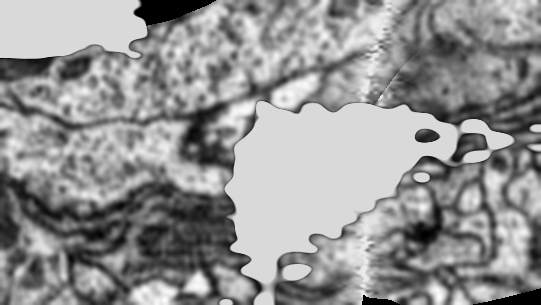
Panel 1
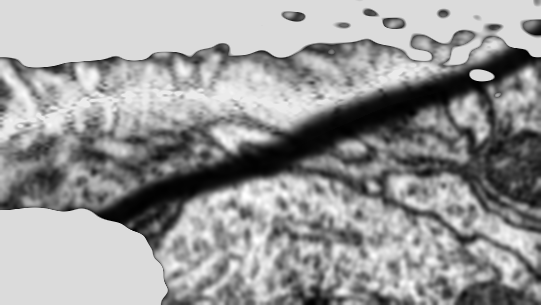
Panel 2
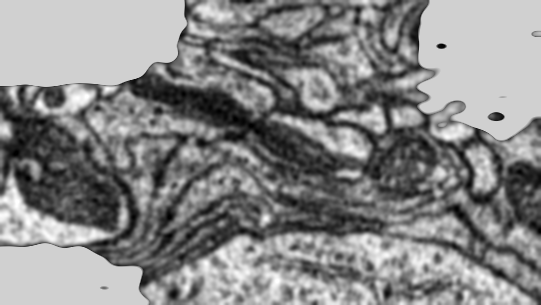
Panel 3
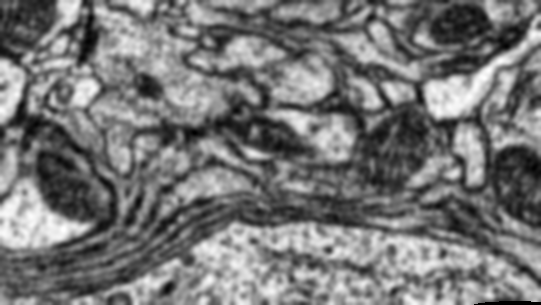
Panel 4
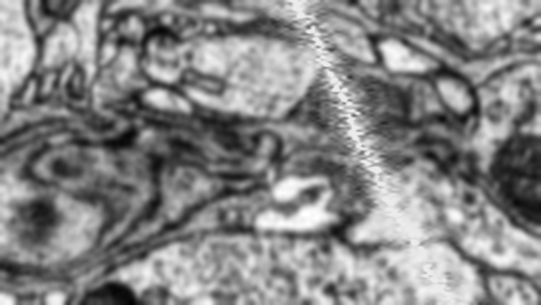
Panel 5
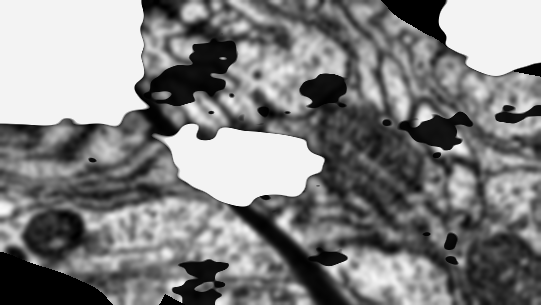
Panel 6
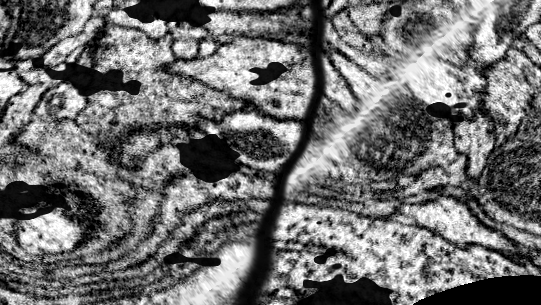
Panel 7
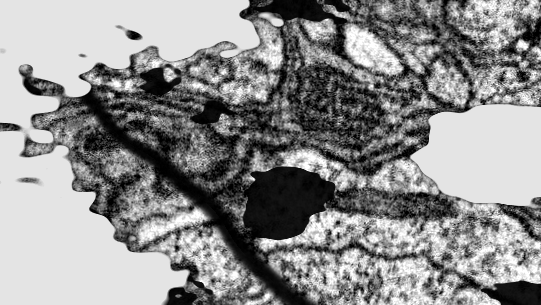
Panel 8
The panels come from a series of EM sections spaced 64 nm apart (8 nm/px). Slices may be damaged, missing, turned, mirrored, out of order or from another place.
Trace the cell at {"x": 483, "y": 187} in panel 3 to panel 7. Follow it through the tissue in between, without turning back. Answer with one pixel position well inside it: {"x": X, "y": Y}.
{"x": 473, "y": 138}

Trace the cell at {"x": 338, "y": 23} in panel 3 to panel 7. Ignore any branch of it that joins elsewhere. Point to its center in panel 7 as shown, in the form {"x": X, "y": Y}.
{"x": 339, "y": 2}

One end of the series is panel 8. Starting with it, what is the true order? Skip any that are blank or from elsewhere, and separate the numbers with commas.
8, 1, 5, 6, 2, 7, 4, 3

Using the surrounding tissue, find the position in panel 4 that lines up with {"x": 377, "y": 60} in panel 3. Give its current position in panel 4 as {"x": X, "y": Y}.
{"x": 385, "y": 56}

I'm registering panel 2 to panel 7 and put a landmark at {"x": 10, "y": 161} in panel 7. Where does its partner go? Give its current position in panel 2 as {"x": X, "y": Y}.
{"x": 27, "y": 186}

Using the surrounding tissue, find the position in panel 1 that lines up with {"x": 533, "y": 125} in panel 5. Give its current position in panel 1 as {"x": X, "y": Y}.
{"x": 2, "y": 261}

